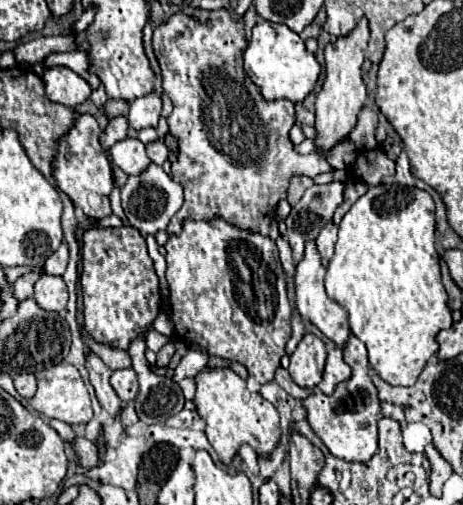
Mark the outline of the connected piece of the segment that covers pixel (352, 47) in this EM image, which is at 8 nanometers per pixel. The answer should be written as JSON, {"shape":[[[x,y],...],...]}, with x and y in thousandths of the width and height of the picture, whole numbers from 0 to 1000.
{"shape":[[[780,34],[775,50],[745,73],[732,73],[724,85],[711,85],[702,93],[702,125],[706,125],[706,152],[702,152],[702,164],[685,188],[685,200],[680,200],[680,255],[685,255],[685,275],[680,275],[680,287],[685,295],[715,295],[719,287],[728,287],[732,279],[741,279],[754,259],[767,251],[767,240],[771,240],[771,224],[784,216],[784,204],[788,204],[788,164],[780,156],[780,129],[788,121],[788,97],[793,97],[793,81],[797,81],[797,46],[793,46],[793,34]]]}

